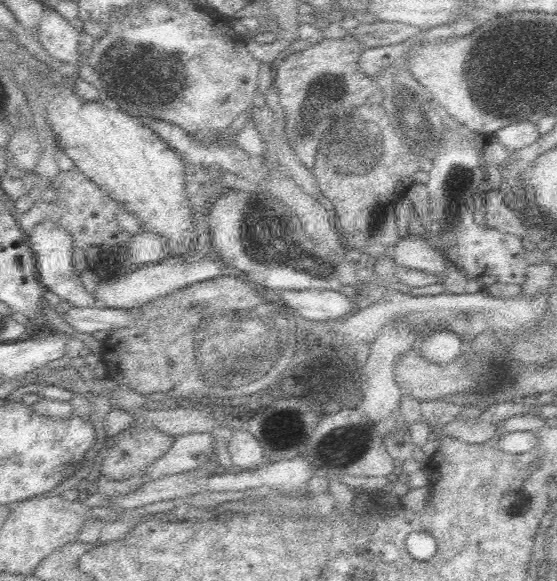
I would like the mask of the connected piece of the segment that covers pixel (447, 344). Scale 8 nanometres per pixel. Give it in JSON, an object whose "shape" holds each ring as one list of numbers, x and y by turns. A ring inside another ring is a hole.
{"shape":[[439,329,426,339,418,341,422,345,422,357,433,364,445,364,462,353,462,336,454,331]]}

